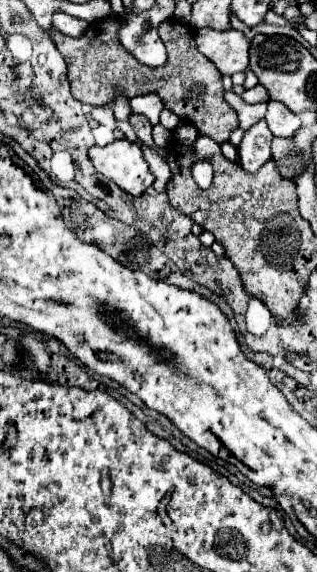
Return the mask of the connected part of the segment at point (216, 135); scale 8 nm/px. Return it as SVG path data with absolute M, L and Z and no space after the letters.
M107 17L99 23L91 23L83 37L69 39L65 33L57 33L57 29L51 25L49 35L67 61L73 97L89 105L107 105L113 99L115 91L125 93L129 99L135 95L155 93L161 97L165 109L173 111L179 119L191 121L201 135L207 135L217 143L227 143L231 131L239 127L239 117L223 97L221 73L209 59L205 59L205 55L197 51L195 37L189 27L173 19L159 25L159 37L163 39L169 53L167 63L161 67L147 67L139 63L131 53L127 53L119 43L119 27L119 17Z

